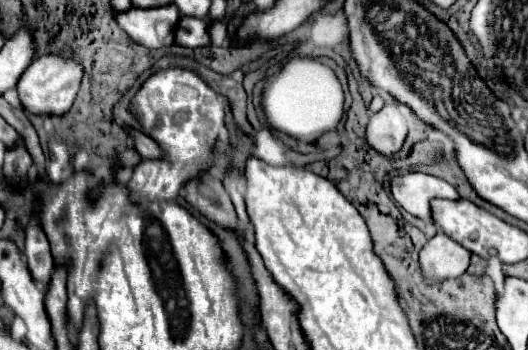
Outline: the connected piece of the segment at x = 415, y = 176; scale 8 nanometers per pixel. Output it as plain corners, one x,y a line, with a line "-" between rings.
408,173
396,177
392,181
392,195
402,209
426,221
432,219
430,207
432,199
450,199
450,201
460,199
458,191
450,183
426,173

